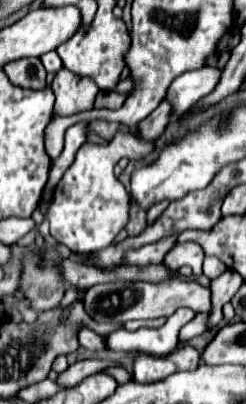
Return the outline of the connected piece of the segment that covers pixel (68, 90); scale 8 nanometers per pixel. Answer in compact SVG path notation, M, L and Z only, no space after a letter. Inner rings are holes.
M60 69L52 81L55 95L54 116L71 116L80 111L90 111L98 87L92 81L78 79L68 69Z

